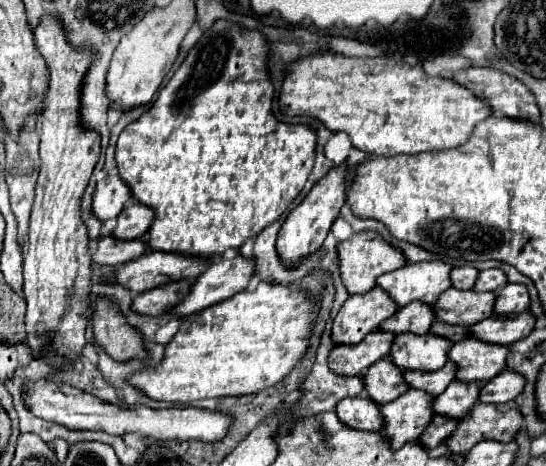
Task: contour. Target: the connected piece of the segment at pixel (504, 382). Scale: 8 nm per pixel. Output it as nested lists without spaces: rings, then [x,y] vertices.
[[[511,369],[501,371],[497,377],[487,381],[481,389],[481,401],[485,403],[509,403],[513,401],[521,389],[525,389],[525,377],[521,373],[513,373]]]

